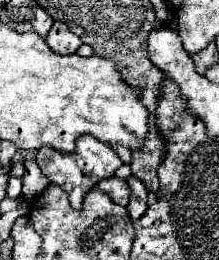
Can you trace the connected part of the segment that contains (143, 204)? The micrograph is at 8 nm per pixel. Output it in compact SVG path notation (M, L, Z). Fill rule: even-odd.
M130 177L128 179L128 185L132 189L132 195L130 195L130 205L128 205L128 211L130 211L130 217L132 219L140 219L146 209L148 209L148 191L144 189L142 181L136 179L136 177Z

